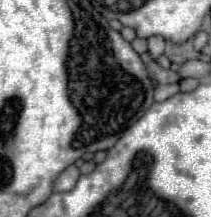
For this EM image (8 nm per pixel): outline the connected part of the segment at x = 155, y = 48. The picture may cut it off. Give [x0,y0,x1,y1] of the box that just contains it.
[147,37,165,59]

